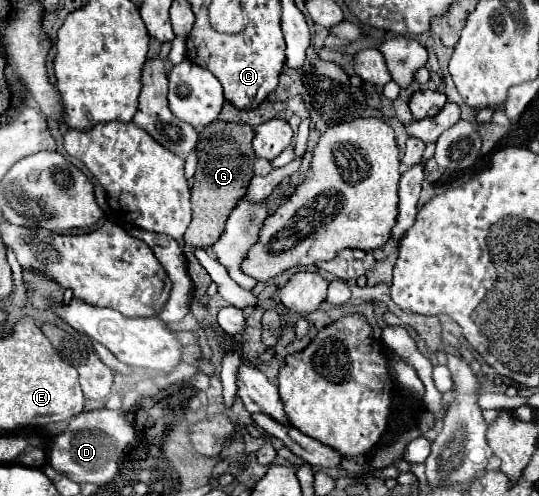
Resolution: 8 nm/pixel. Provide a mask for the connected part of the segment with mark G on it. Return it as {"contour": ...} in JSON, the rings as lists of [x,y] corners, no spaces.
{"contour":[[[214,121],[200,133],[198,141],[198,169],[194,173],[192,181],[192,223],[184,233],[184,247],[186,247],[186,259],[188,259],[188,273],[196,287],[196,297],[202,299],[208,285],[210,275],[206,269],[194,259],[192,247],[208,249],[222,233],[224,223],[232,211],[232,207],[238,203],[238,199],[246,193],[246,187],[250,179],[254,177],[254,161],[256,155],[252,151],[252,137],[254,127],[246,123],[224,123]]]}

